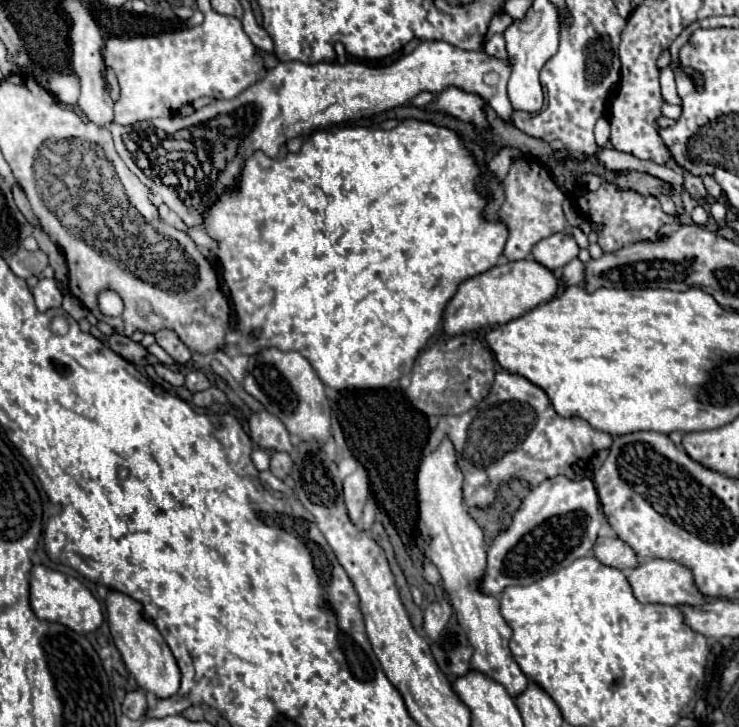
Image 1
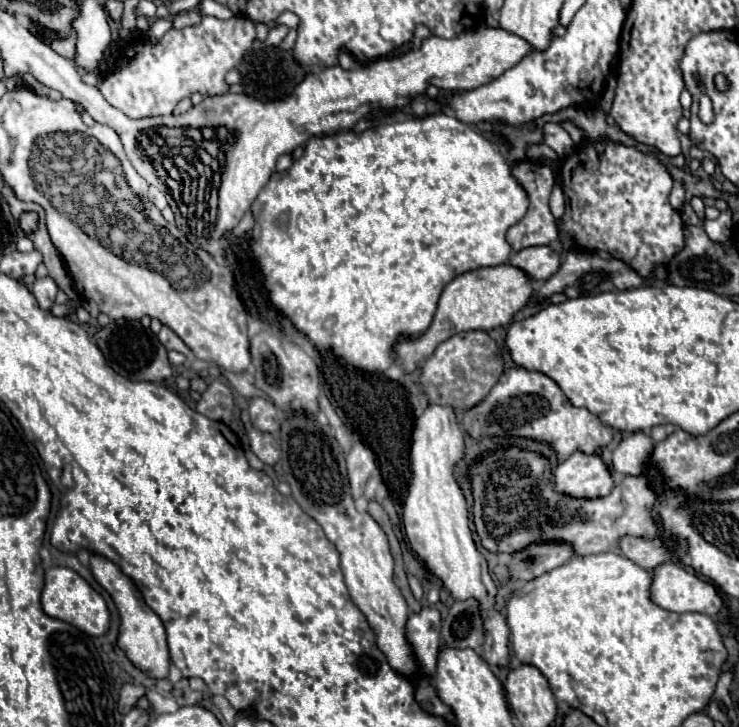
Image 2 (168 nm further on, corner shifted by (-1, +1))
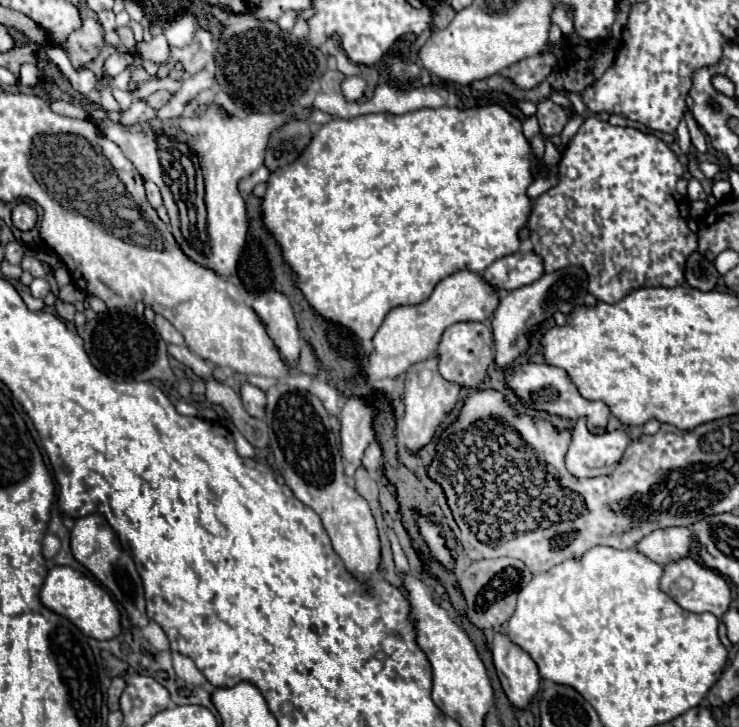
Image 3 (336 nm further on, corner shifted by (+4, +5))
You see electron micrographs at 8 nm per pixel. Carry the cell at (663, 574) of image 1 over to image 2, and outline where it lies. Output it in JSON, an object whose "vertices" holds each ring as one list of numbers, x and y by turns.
{"vertices":[[663,563,661,567,653,569,653,583,651,583,651,599,669,611,675,613,705,613,715,617,721,607,723,607,723,599,717,591,717,587,709,581,703,581,699,575,695,575,693,571,687,571,685,567,681,567,679,563]]}

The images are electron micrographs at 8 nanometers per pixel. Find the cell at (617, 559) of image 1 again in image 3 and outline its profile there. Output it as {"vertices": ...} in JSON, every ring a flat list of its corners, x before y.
{"vertices":[[668,527,656,529,650,535,642,537,636,549,652,559,658,565,666,565,670,561,678,561,688,555,692,541,692,531,686,527]]}

